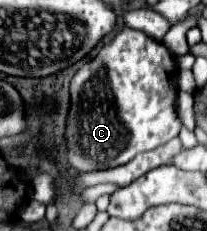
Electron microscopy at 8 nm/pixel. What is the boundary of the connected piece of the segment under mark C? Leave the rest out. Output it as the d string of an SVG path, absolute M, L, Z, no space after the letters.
M123 28L71 80L71 110L65 132L69 162L81 172L105 170L169 142L181 128L175 98L177 62L173 54L143 32Z

